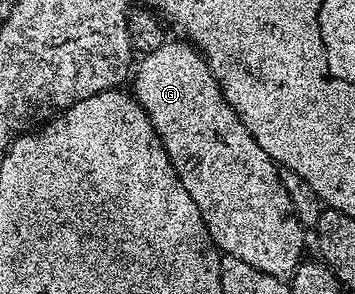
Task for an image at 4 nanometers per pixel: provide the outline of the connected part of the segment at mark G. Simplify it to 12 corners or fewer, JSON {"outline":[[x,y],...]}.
{"outline":[[203,55],[131,95],[221,253],[291,277],[305,229]]}

